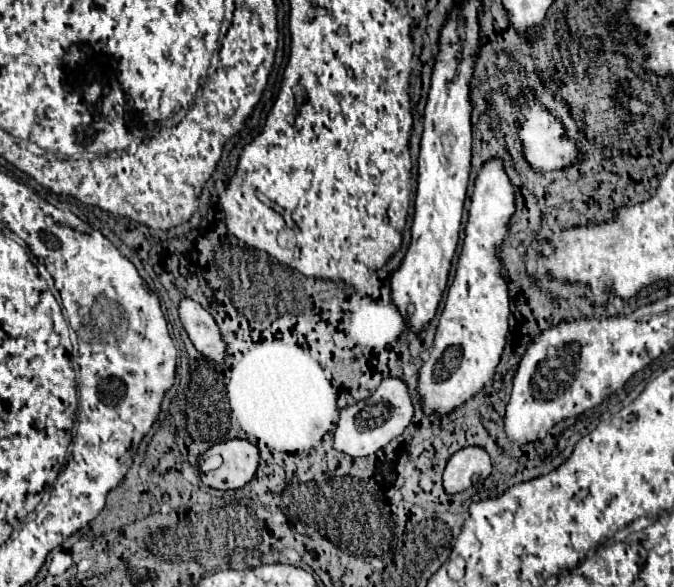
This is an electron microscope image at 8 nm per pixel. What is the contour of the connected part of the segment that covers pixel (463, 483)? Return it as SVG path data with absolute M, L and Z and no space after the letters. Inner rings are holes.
M476 446L462 448L448 460L444 468L442 486L446 494L456 494L488 478L490 472L492 472L490 456L482 448L476 448Z

